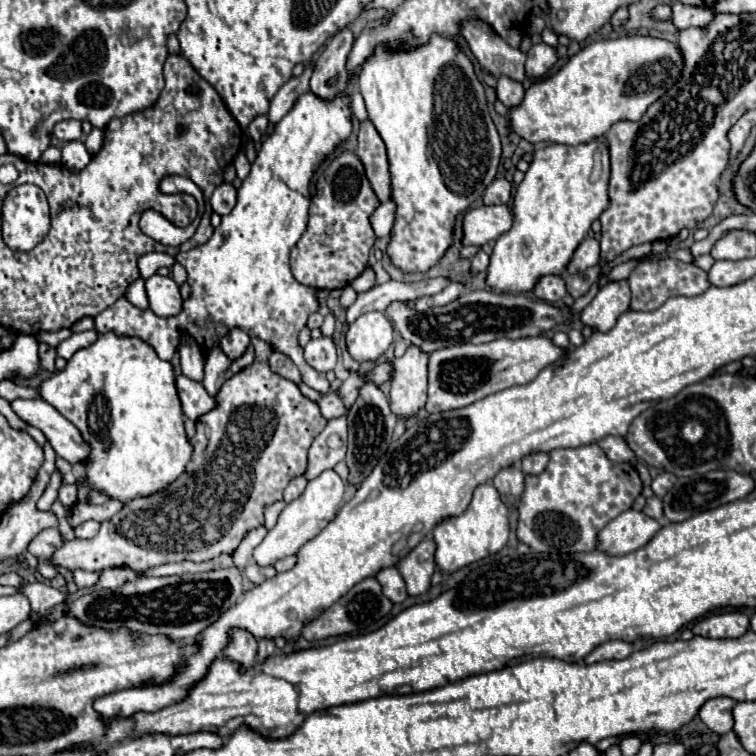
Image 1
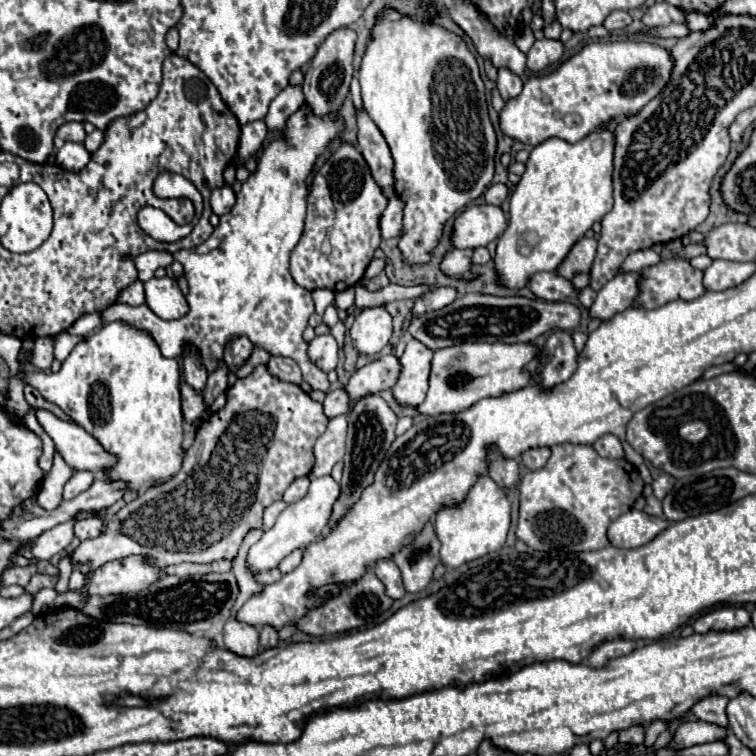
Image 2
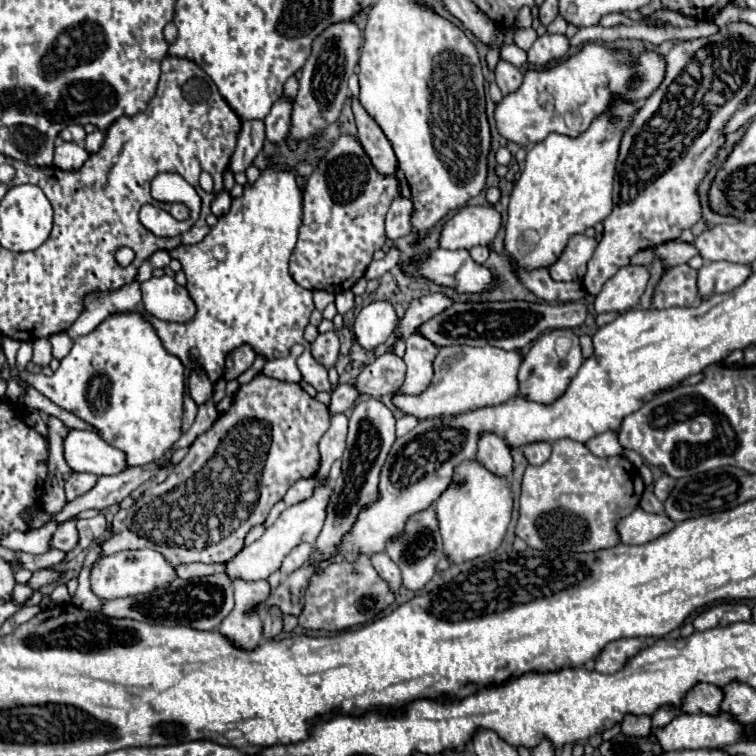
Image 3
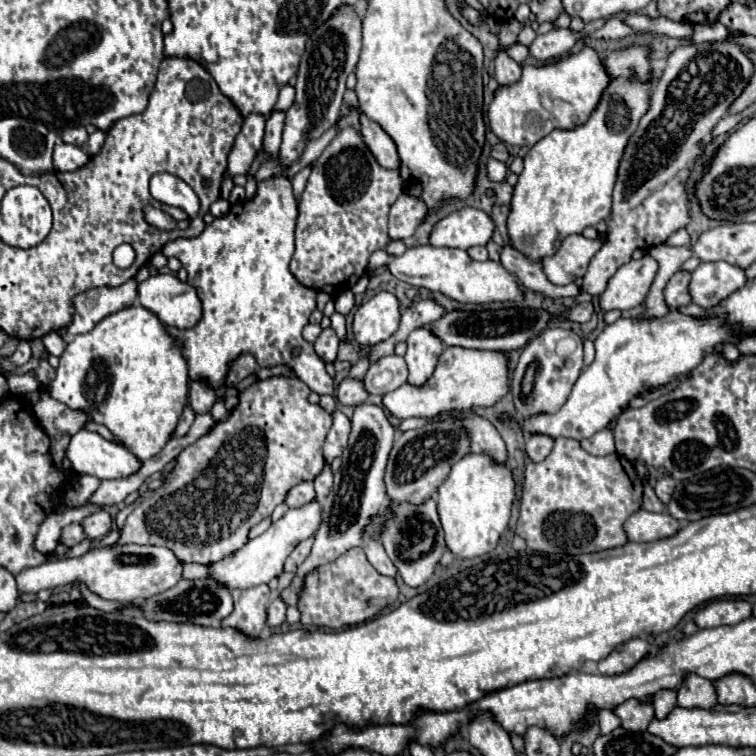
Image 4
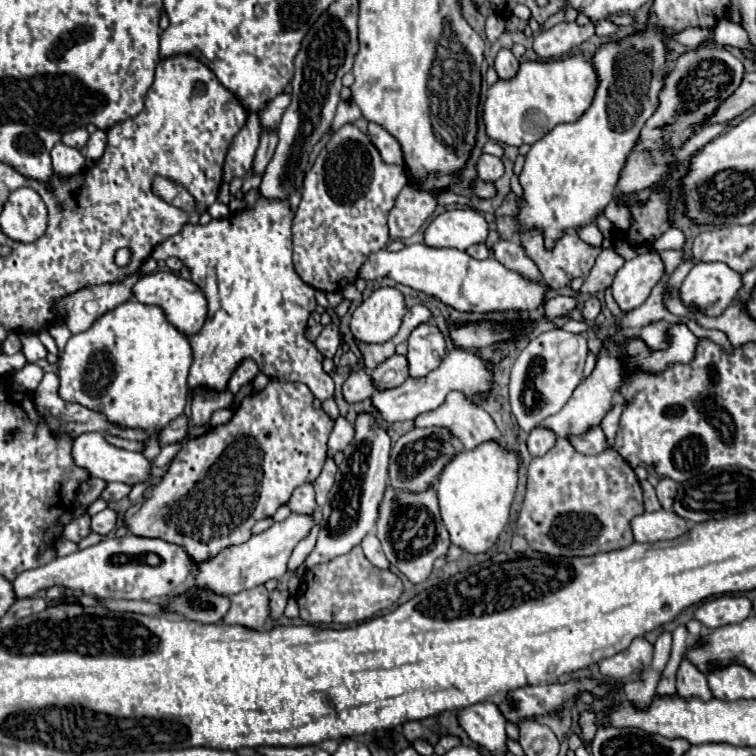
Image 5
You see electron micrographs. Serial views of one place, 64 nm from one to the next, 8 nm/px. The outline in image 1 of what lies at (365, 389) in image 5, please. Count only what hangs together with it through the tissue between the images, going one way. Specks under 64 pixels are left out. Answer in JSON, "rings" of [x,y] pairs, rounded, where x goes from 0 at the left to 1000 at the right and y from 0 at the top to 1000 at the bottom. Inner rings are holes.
{"rings":[[[437,519],[437,521],[429,521],[426,529],[421,532],[423,542],[426,542],[426,550],[431,556],[439,556],[439,553],[447,553],[447,550],[455,550],[458,548],[458,537],[450,526],[447,519]]]}

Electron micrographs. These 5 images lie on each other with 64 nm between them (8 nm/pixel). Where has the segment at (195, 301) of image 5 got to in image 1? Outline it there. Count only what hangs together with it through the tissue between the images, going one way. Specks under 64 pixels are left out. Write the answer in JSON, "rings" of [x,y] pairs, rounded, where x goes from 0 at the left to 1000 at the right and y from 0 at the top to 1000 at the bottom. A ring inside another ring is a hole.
{"rings":[[[209,365],[193,370],[193,386],[198,397],[198,410],[214,421],[225,421],[241,413],[241,392],[235,376],[225,365]]]}

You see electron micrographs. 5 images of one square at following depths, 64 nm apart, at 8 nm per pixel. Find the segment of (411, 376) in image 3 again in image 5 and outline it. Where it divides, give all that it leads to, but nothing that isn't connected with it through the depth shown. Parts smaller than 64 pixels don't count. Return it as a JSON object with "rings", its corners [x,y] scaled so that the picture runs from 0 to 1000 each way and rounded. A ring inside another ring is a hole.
{"rings":[[[556,429],[550,437],[545,437],[540,447],[540,479],[542,479],[542,497],[558,500],[574,487],[582,484],[585,474],[590,468],[590,450],[579,431],[574,429]]]}

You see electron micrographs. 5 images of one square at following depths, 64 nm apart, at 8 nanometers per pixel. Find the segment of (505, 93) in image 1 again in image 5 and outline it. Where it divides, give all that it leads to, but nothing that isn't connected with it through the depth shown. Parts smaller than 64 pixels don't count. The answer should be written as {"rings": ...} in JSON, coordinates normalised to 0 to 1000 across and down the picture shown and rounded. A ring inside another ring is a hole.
{"rings":[[[664,63],[659,71],[656,71],[656,82],[653,82],[653,90],[659,95],[659,103],[664,106],[672,106],[677,101],[683,101],[685,95],[685,87],[688,87],[688,79],[669,63]]]}

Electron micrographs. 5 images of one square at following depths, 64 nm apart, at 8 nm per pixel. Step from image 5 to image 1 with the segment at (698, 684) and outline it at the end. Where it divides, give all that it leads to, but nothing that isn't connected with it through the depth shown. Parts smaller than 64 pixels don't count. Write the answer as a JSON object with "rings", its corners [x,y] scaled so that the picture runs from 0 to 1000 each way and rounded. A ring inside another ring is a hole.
{"rings":[[[939,923],[926,934],[923,950],[947,971],[966,968],[968,966],[968,931],[974,929],[963,923]]]}

